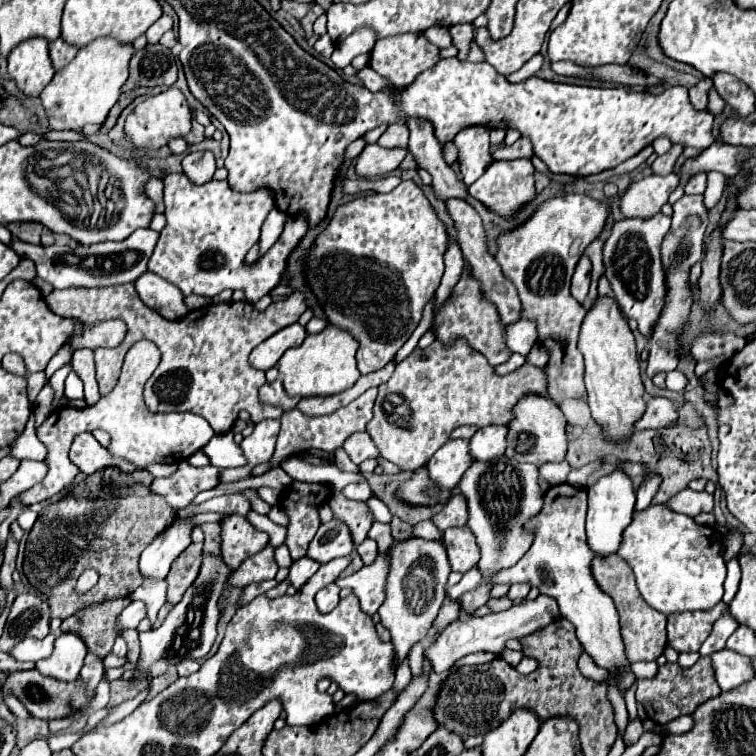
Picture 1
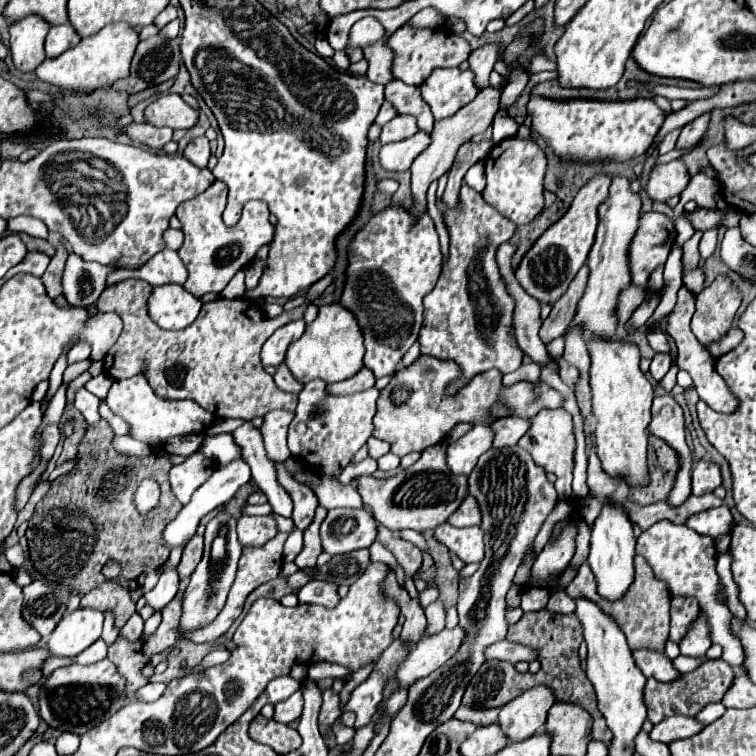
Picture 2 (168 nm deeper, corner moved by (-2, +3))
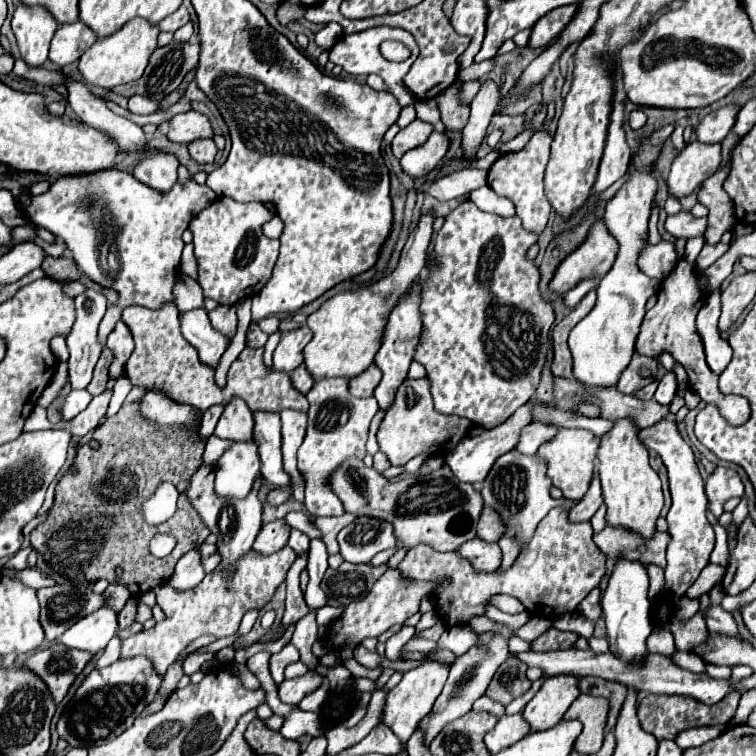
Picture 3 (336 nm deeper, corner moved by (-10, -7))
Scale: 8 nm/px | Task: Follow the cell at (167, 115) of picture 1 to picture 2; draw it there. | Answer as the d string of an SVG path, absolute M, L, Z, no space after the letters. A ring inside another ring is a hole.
M161 94L155 102L145 108L145 122L151 126L191 128L197 122L197 110L193 110L181 94Z

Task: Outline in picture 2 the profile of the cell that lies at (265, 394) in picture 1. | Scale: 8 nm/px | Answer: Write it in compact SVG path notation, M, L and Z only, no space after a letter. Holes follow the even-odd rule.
M279 364L279 366L277 366L277 372L275 372L273 380L275 380L277 388L279 388L279 390L283 390L283 392L299 394L299 392L303 390L303 386L293 378L293 374L287 370L287 366L285 366L285 364Z

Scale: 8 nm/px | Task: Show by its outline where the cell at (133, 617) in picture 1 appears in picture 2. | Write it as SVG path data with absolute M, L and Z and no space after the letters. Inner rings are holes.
M165 570L161 572L157 586L151 592L147 592L143 598L147 600L147 606L151 606L153 610L163 610L167 602L173 600L173 596L177 594L177 588L179 588L177 570Z

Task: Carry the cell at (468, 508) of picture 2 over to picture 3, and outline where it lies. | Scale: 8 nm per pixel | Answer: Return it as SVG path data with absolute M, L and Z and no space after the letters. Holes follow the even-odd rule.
M489 506L483 508L483 514L477 526L477 536L485 542L499 542L499 538L503 536L503 520Z

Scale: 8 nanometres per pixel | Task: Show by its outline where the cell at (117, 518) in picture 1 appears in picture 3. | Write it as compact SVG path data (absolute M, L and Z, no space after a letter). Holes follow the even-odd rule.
M133 386L121 410L97 426L91 440L77 448L71 468L55 486L55 502L47 520L31 532L31 546L57 574L69 580L81 580L81 576L85 576L87 582L101 578L115 582L115 568L121 568L123 576L119 582L123 582L133 596L165 584L177 560L209 536L207 526L203 526L203 520L199 520L183 492L177 502L177 512L165 524L151 528L141 514L143 502L161 482L173 482L177 490L187 490L191 474L203 464L201 456L207 442L199 436L199 430L195 430L195 434L187 434L187 430L155 430L151 422L143 422L143 418L139 418L139 398L147 392L151 392L151 388ZM157 532L167 532L177 538L177 546L167 558L155 558L149 552L149 540Z

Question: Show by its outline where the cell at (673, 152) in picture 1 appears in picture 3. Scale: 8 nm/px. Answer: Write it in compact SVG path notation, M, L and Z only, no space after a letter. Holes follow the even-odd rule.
M727 104L723 108L717 108L711 114L707 114L695 130L697 140L703 142L703 144L723 142L723 138L731 132L731 128L735 124L737 112L739 112L737 104Z

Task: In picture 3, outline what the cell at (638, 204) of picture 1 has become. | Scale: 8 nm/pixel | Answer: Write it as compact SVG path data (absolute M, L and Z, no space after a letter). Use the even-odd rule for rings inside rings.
M689 142L673 160L667 186L675 198L691 194L701 182L713 176L721 164L721 144Z

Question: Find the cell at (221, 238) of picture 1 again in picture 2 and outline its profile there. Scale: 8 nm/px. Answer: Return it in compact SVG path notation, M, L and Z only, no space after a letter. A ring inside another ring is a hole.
M217 180L205 192L179 204L177 208L177 218L185 234L185 242L177 250L177 254L181 256L189 272L183 288L199 298L207 292L219 294L229 284L229 280L235 276L235 272L247 266L257 254L259 246L267 244L275 232L269 222L269 208L263 200L249 200L243 206L241 220L235 226L225 226L221 220L225 204L227 204L227 186Z

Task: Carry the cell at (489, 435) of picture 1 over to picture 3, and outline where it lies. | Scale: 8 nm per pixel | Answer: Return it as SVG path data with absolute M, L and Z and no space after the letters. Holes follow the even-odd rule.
M533 422L533 424L523 428L517 450L523 452L523 454L537 454L539 446L549 442L551 438L555 438L557 430L559 430L557 426L551 426L551 424L545 424L545 422Z

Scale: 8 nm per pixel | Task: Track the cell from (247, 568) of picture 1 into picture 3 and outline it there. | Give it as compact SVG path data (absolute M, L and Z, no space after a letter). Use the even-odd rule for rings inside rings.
M285 546L283 550L279 550L271 556L263 556L255 550L251 550L251 552L247 552L247 556L239 558L239 562L235 562L235 574L231 578L215 576L215 572L211 572L203 578L201 584L197 584L191 590L183 590L183 592L175 590L169 584L155 586L153 592L157 596L157 604L161 606L165 618L163 618L163 622L157 622L153 628L141 630L141 632L133 634L131 638L123 640L121 658L145 654L145 656L153 658L155 670L159 674L165 674L167 666L195 638L199 638L203 634L213 634L217 638L235 634L239 628L241 616L247 610L261 608L269 602L269 598L273 596L277 586L285 580L287 570L291 568L293 562L295 562L295 552L289 546Z

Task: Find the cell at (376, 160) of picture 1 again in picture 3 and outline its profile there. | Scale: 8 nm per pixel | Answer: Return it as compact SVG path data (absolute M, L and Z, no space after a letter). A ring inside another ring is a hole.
M433 132L425 144L409 150L401 158L401 166L413 178L427 176L441 162L441 158L447 154L449 146L451 146L451 140L447 134Z

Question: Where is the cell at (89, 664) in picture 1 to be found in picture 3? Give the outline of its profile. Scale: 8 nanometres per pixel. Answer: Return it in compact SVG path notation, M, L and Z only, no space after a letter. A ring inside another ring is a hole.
M115 636L115 638L107 644L107 648L97 656L97 668L103 668L103 666L109 666L109 664L117 662L119 656L121 656L121 640Z

